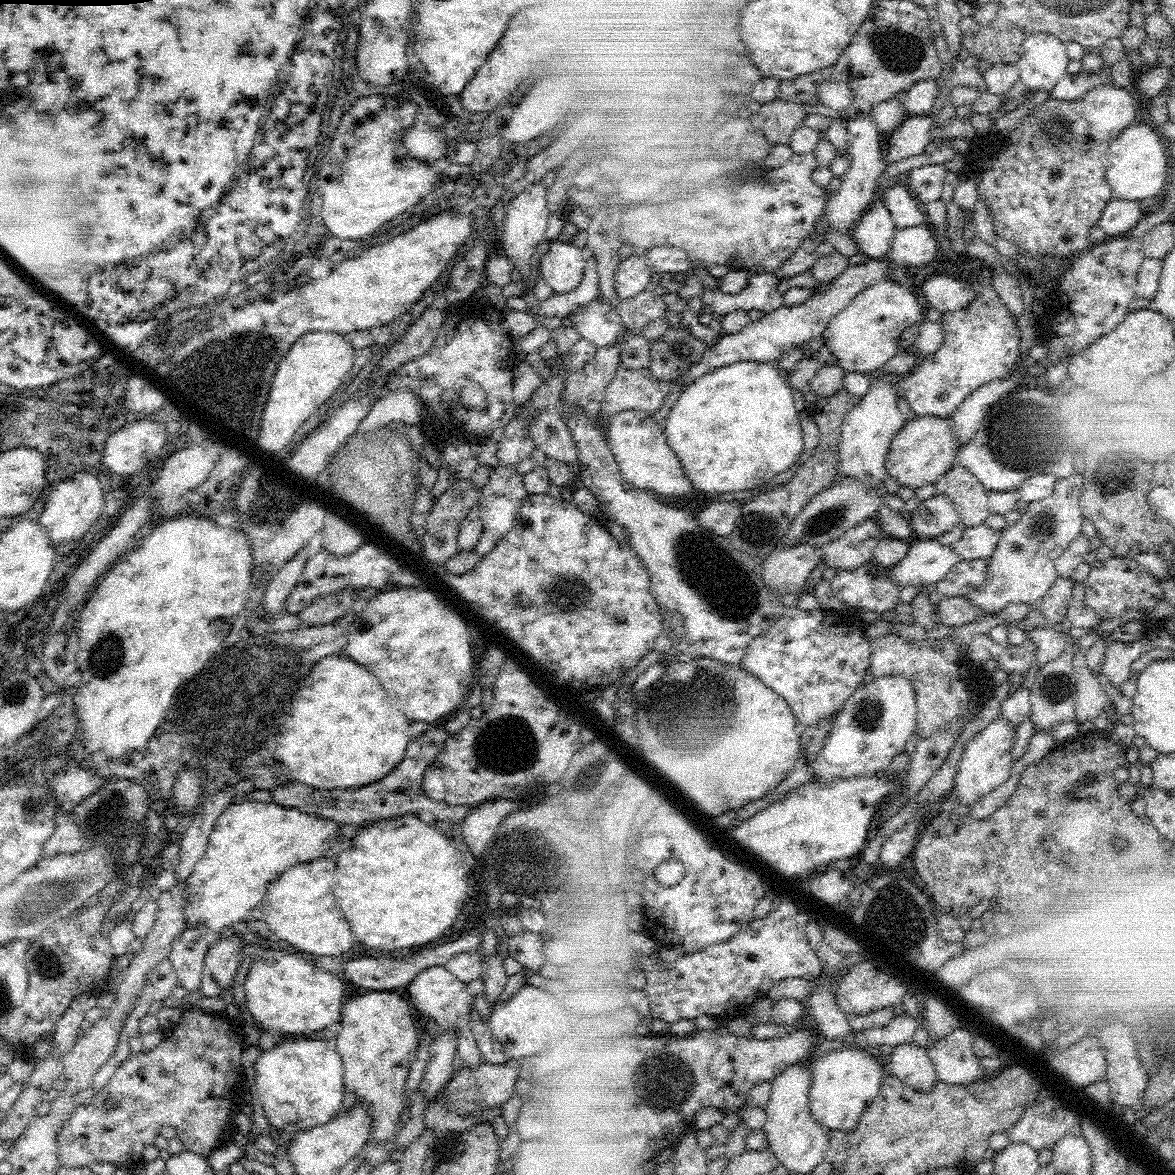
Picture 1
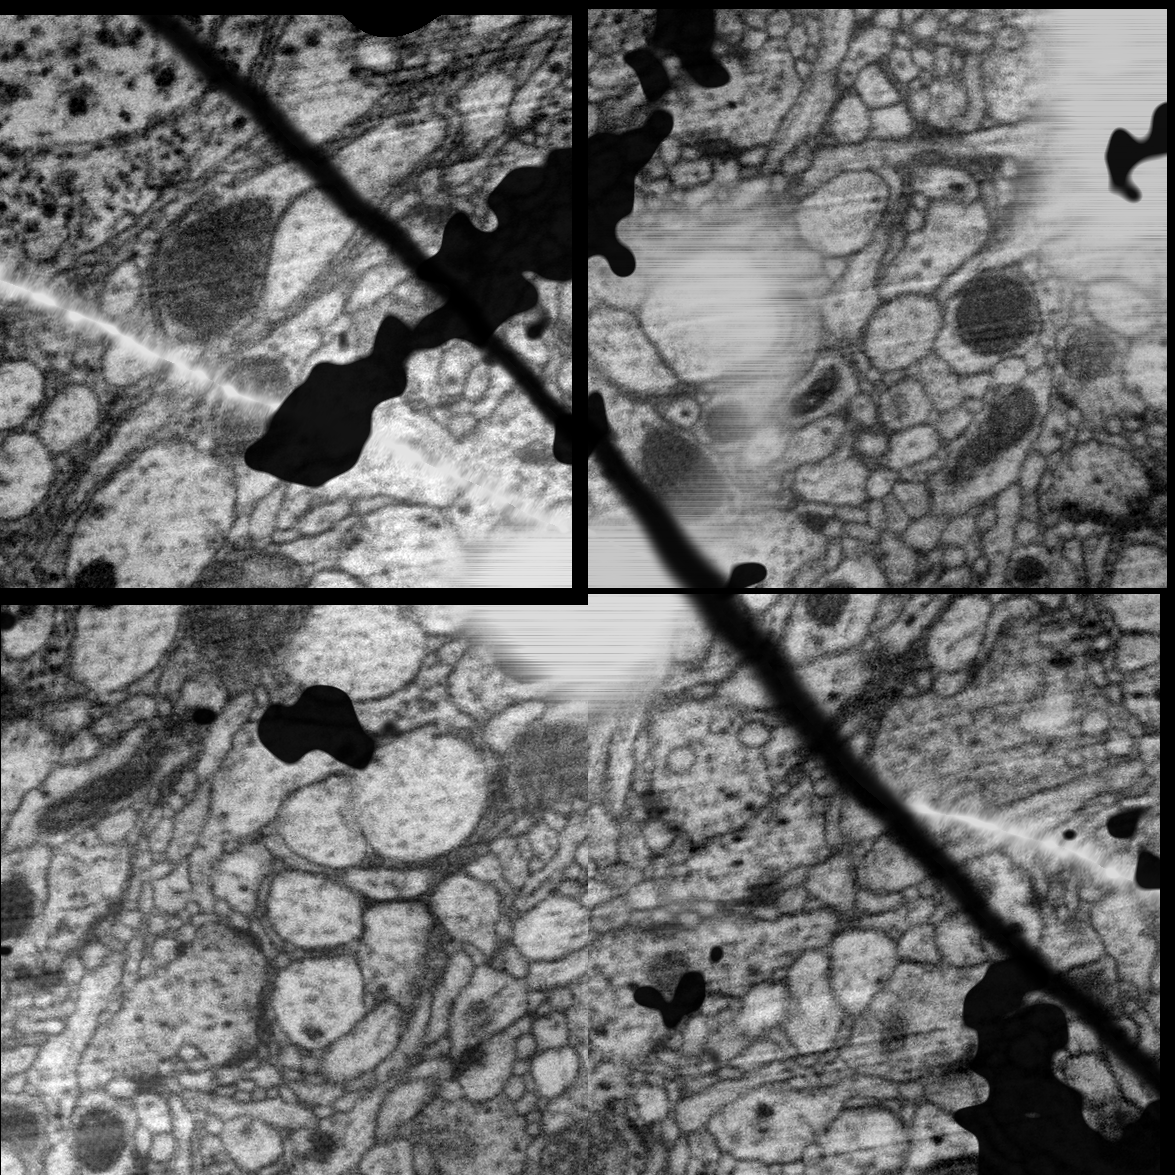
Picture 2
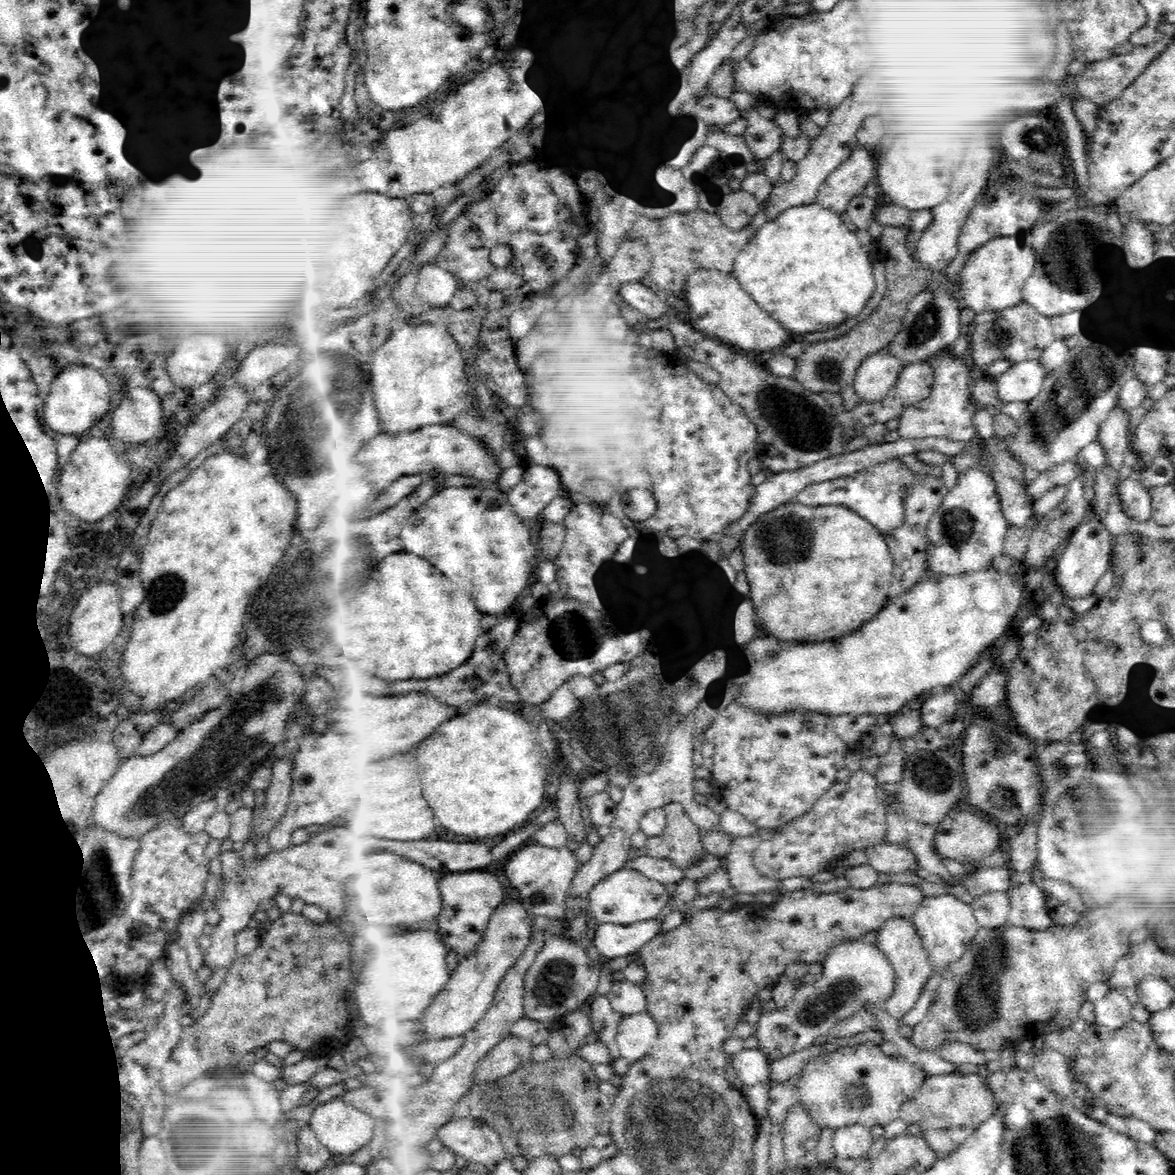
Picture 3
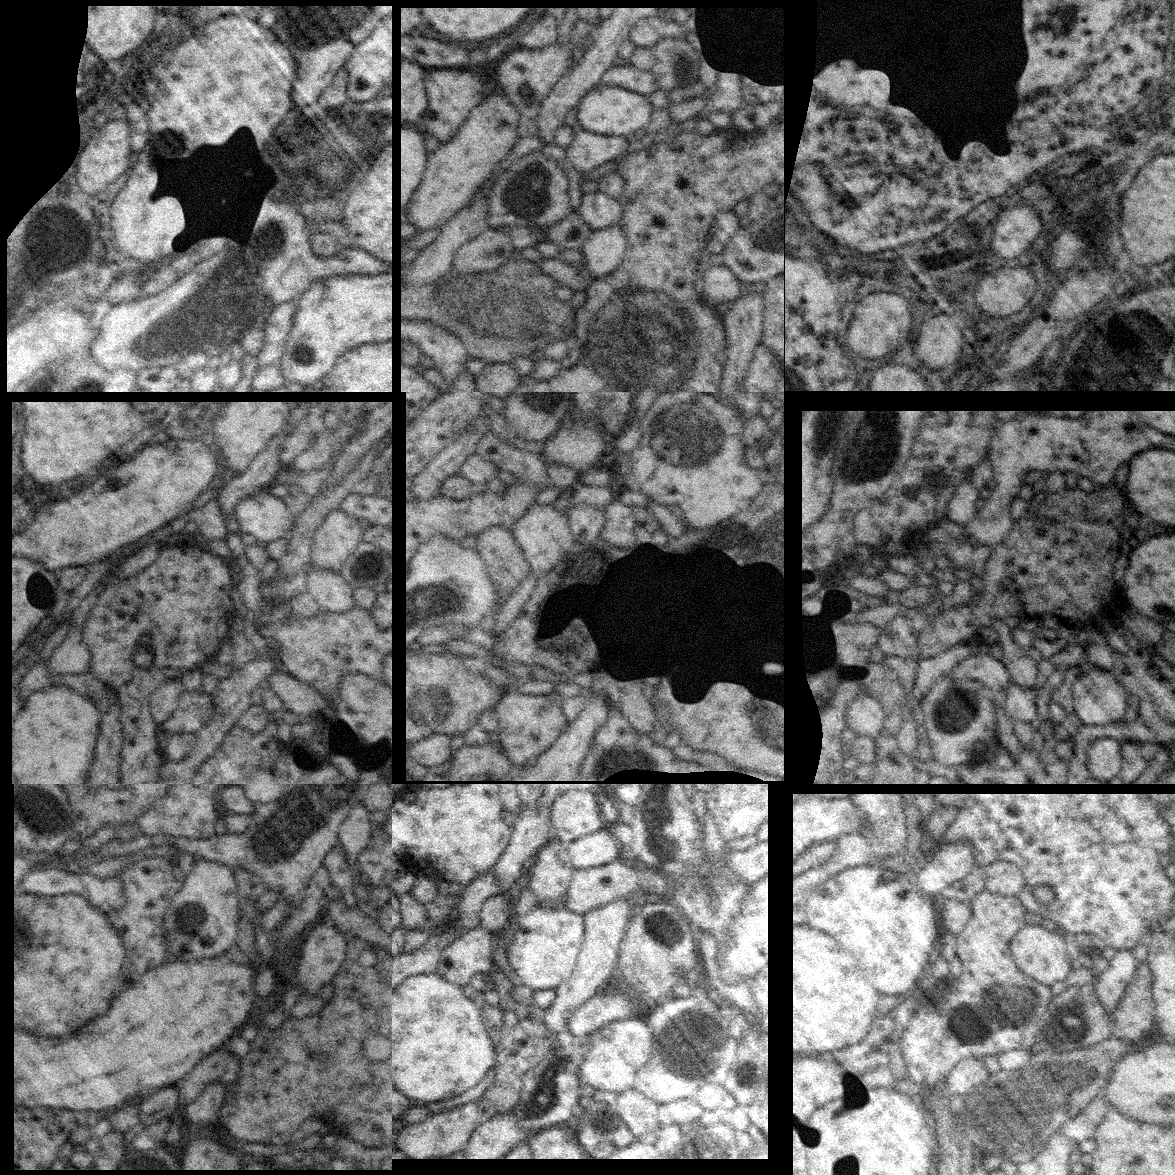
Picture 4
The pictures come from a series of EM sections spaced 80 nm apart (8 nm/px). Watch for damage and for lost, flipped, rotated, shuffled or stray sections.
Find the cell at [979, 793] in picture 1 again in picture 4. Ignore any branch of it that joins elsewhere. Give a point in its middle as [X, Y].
[324, 951]

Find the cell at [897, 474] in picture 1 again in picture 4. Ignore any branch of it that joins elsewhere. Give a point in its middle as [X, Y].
[621, 1047]

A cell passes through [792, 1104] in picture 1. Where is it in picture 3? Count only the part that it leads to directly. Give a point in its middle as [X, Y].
[899, 937]

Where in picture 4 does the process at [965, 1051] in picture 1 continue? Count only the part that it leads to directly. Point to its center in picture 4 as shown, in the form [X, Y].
[619, 531]

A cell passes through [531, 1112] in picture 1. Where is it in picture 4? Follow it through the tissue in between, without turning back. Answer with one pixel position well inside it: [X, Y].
[600, 211]

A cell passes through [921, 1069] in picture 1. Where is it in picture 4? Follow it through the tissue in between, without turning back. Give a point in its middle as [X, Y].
[586, 521]

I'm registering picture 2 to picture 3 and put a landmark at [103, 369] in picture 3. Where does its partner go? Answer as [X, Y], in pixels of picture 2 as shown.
[45, 357]

